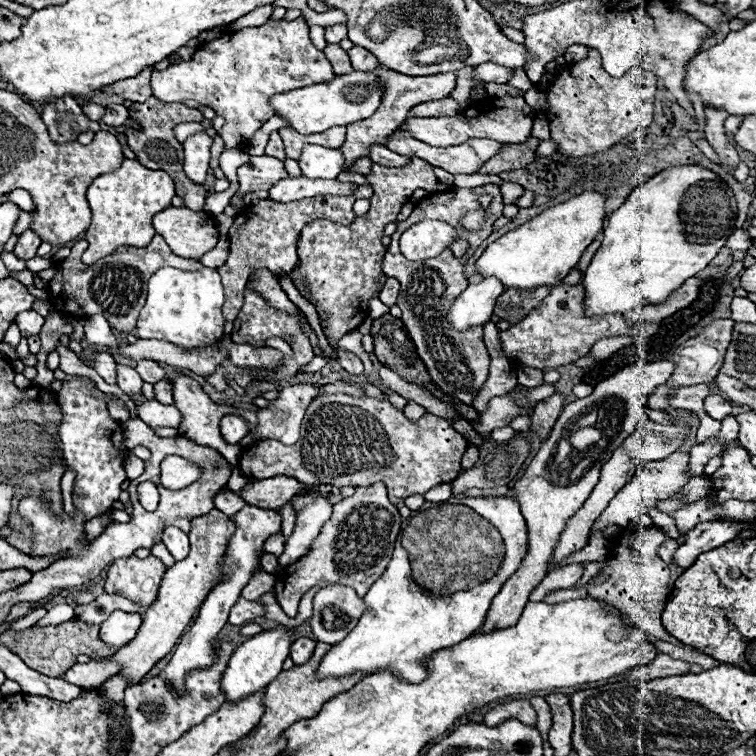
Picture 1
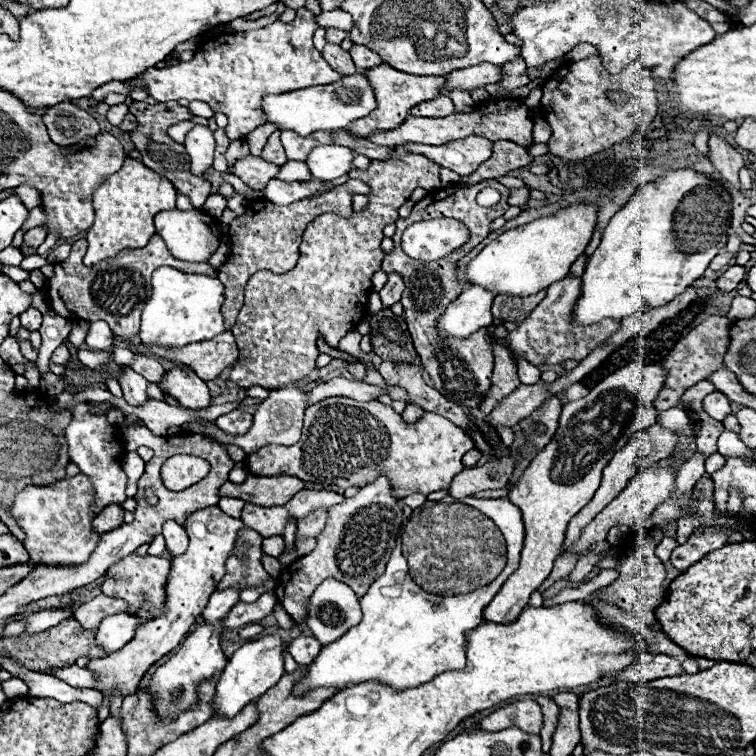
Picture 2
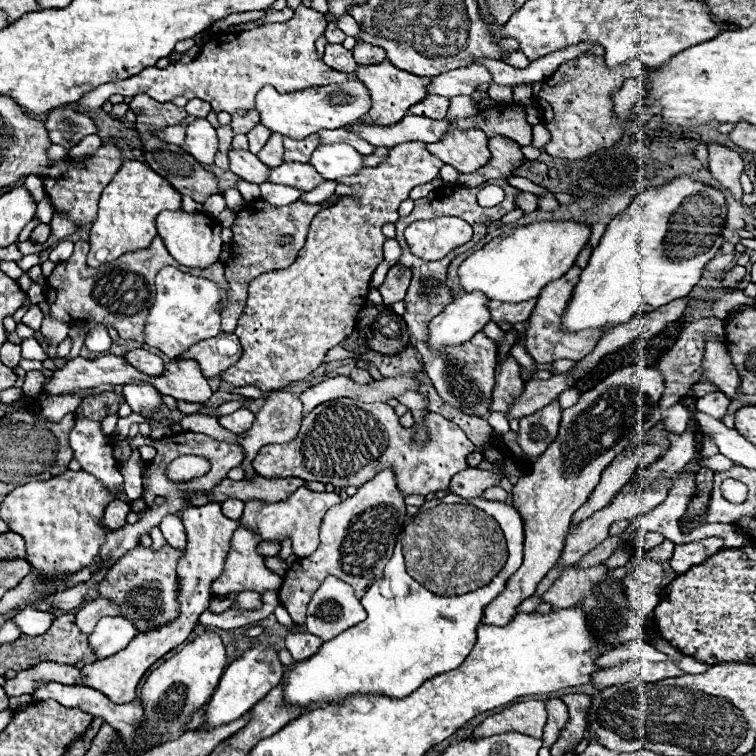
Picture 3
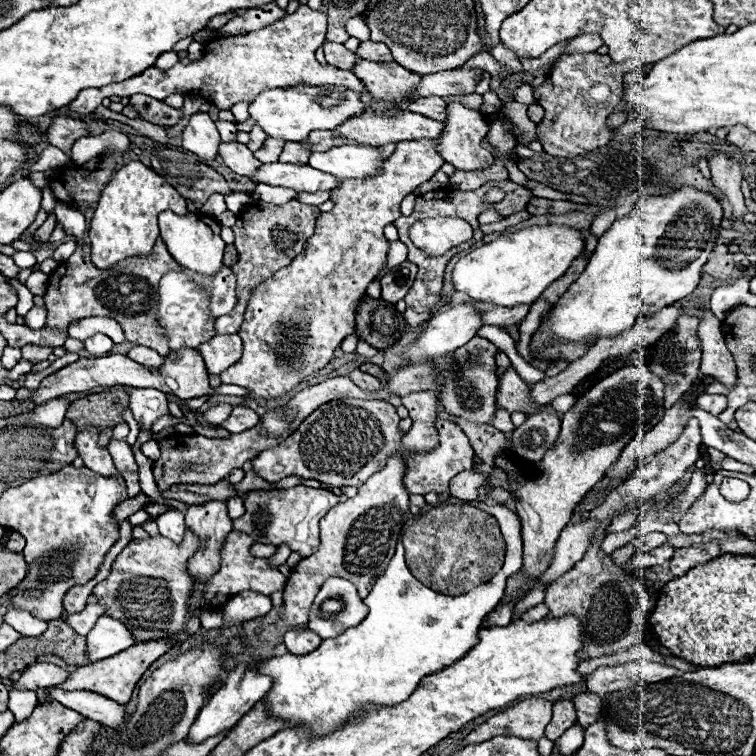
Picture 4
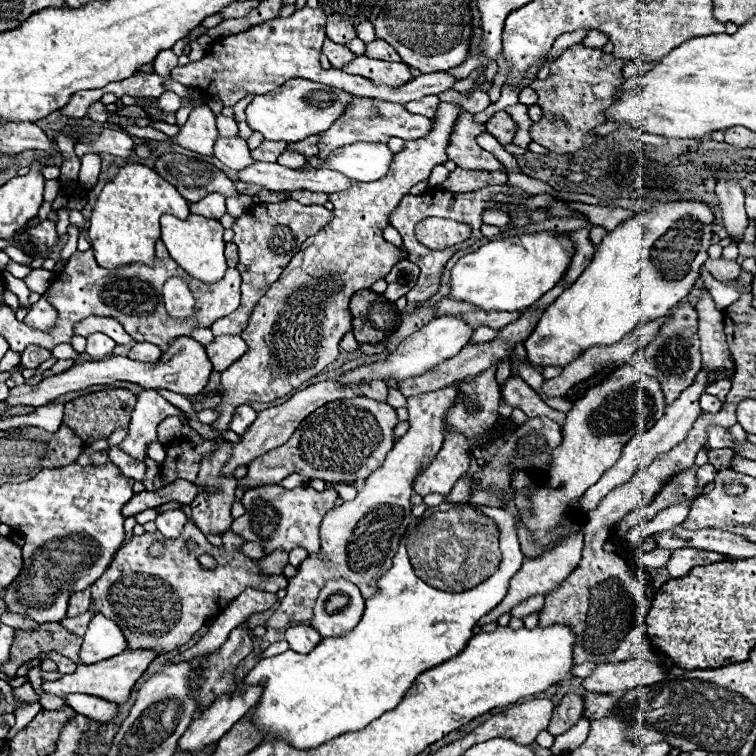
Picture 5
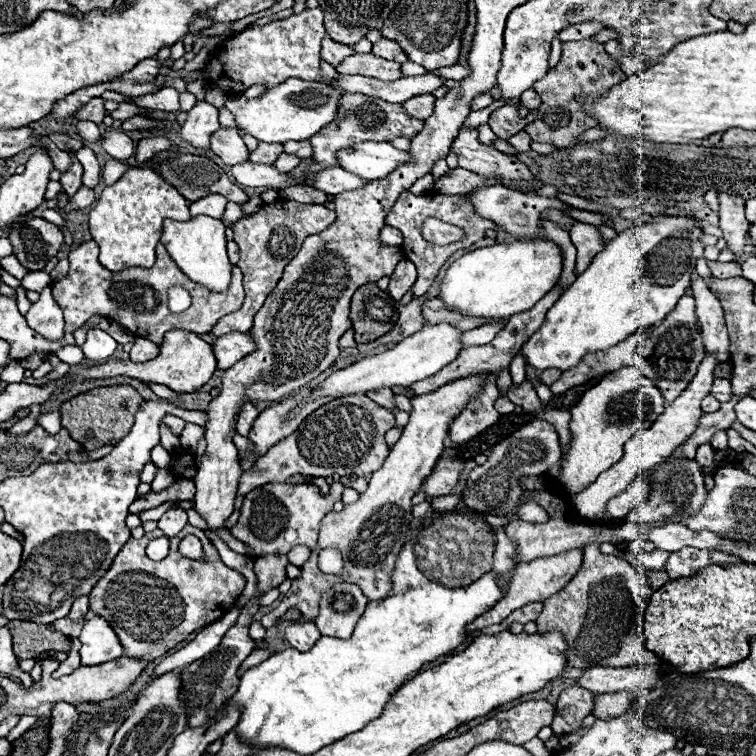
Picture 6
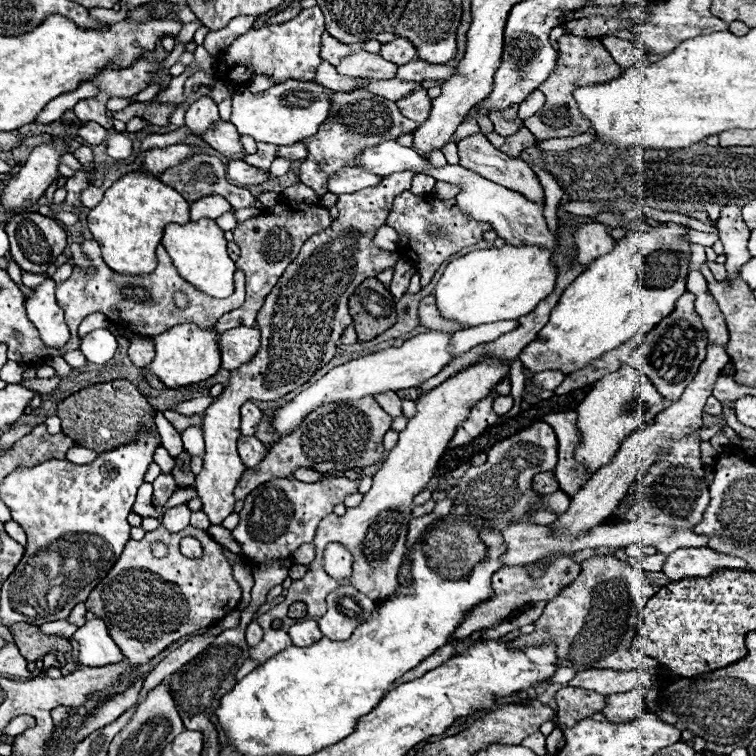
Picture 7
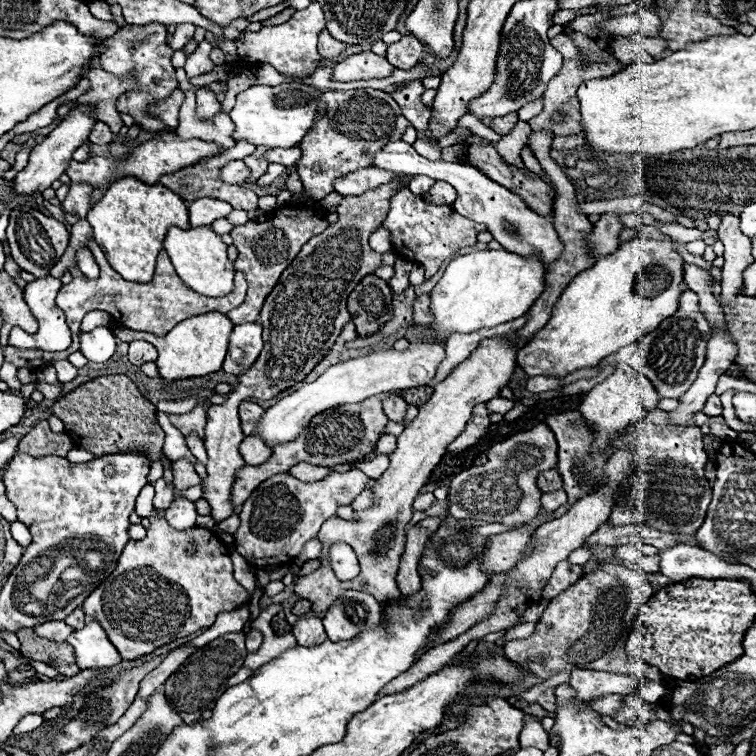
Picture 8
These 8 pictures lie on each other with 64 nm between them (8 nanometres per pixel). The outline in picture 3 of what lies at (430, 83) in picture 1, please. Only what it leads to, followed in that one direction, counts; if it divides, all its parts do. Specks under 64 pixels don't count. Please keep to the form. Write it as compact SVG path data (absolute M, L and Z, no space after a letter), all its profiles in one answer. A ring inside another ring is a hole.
M380 62L380 64L360 64L354 72L354 76L368 88L370 98L372 98L372 108L364 116L364 122L376 122L376 124L394 124L402 120L408 114L408 108L420 100L424 100L426 94L426 84L430 78L426 76L416 76L406 70L396 68L392 62Z

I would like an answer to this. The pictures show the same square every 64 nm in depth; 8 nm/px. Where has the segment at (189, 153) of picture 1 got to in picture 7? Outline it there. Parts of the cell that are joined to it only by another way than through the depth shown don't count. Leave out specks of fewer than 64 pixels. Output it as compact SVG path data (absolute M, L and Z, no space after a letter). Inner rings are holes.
M200 96L186 112L186 126L194 132L204 132L212 122L218 120L218 104L210 96Z

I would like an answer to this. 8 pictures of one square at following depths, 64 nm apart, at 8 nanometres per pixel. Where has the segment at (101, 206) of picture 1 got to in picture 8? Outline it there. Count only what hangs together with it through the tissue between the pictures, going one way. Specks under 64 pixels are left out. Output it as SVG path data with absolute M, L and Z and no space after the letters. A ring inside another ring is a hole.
M120 178L108 186L104 198L88 212L94 240L102 246L110 266L128 282L146 284L154 276L156 256L172 226L188 230L188 208L184 200L162 184L148 186L136 178Z

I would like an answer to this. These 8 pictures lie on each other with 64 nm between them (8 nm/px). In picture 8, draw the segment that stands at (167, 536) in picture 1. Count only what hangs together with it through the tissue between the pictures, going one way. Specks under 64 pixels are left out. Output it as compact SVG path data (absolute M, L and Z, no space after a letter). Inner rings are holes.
M174 498L172 504L164 510L164 518L170 522L172 528L176 530L188 530L196 526L196 504L188 498Z

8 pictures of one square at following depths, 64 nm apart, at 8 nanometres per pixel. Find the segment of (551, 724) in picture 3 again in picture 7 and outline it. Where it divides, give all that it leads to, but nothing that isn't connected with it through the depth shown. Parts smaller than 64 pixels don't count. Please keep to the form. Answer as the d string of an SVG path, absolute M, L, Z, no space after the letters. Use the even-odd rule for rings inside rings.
M564 686L556 692L558 704L558 726L572 726L584 716L602 712L606 706L606 696L596 692L584 692L574 686Z

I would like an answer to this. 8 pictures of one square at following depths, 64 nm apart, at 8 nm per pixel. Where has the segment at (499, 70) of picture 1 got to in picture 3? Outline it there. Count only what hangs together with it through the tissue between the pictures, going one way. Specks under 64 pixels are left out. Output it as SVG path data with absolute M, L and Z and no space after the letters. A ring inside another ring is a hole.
M470 64L466 68L456 68L434 76L426 88L428 94L438 94L444 98L470 96L480 84L490 84L492 76L484 66Z

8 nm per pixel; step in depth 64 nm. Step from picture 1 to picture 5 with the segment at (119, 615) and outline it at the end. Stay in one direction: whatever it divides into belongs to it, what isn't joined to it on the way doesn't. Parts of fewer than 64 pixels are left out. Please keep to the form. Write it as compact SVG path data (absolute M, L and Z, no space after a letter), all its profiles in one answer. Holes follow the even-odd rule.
M96 614L88 624L86 634L82 636L80 660L82 664L96 664L112 656L118 656L126 648L128 646L124 634L116 626L116 622L104 618L102 614Z

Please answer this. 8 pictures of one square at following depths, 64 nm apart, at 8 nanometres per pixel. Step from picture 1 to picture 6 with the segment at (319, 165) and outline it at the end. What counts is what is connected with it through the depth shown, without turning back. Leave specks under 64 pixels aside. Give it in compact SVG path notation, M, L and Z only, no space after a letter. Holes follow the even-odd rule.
M390 142L356 144L348 152L340 152L340 166L348 172L356 172L366 180L378 180L388 176L400 164L410 162L410 152L390 152Z

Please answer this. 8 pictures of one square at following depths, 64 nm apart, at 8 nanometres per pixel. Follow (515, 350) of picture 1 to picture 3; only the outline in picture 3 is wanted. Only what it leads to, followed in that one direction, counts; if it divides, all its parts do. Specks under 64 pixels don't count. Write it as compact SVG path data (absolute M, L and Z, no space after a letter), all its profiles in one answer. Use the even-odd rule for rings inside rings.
M572 266L560 280L554 280L552 284L544 286L540 296L538 296L538 304L536 304L534 314L530 316L530 328L526 332L526 348L528 348L530 356L534 358L534 362L538 362L538 364L556 362L556 360L562 360L562 358L582 360L588 352L592 352L592 348L596 346L600 336L604 336L604 332L608 332L608 328L576 332L572 336L566 336L566 332L560 332L560 316L562 316L562 312L564 312L564 308L570 300L570 292L578 282L580 272L582 272L580 266Z

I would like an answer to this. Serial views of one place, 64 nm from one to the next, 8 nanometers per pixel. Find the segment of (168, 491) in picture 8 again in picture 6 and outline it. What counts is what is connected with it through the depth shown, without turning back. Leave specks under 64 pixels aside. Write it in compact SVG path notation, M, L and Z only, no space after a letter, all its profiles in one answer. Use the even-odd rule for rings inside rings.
M158 469L156 476L151 483L152 491L160 492L173 484L175 480L175 476L171 473L171 471L168 471L168 469Z

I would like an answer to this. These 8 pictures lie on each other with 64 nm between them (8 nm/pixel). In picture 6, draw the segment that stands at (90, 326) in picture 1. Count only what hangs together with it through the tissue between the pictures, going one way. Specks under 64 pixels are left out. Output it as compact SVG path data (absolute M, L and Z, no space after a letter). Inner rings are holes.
M90 330L86 336L86 342L82 344L82 350L86 358L94 362L106 362L114 354L116 344L118 342L104 330Z

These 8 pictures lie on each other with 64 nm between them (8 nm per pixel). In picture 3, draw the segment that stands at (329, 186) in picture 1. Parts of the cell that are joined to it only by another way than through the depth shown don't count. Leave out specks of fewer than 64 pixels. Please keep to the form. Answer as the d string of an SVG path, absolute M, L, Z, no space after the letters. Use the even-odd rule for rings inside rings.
M266 181L259 187L260 198L271 204L292 204L302 196L302 192L298 188L284 186L284 184L274 184Z

